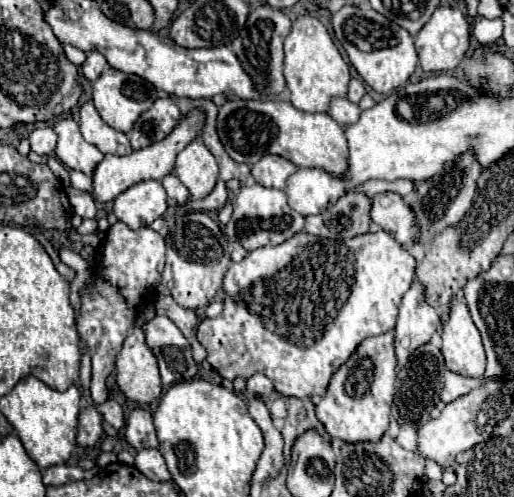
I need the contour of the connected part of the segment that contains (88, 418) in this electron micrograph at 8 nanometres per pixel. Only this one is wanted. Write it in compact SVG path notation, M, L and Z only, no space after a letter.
M88 407L78 417L78 435L76 441L80 447L94 447L102 437L102 415Z

